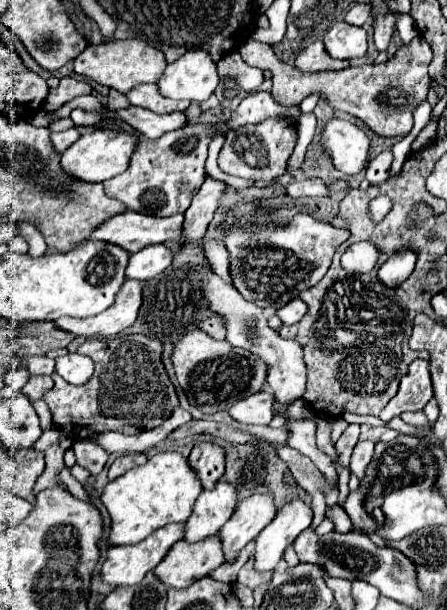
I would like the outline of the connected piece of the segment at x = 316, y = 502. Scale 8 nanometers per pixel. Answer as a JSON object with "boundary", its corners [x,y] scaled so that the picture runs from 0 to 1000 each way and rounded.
{"boundary":[[[709,803],[696,811],[694,825],[702,839],[702,851],[694,864],[698,869],[705,869],[727,846],[732,830],[725,810],[716,803]]]}

